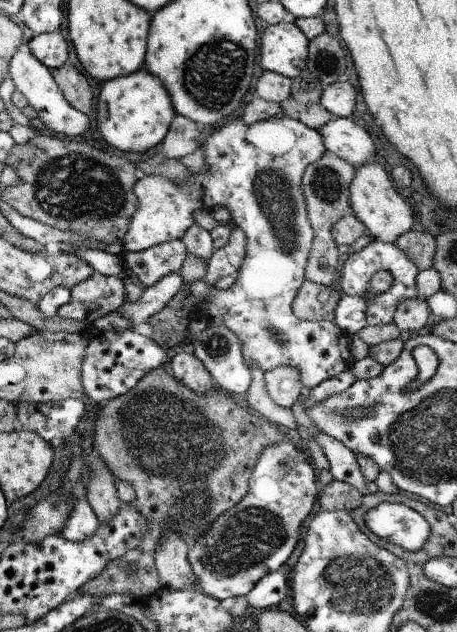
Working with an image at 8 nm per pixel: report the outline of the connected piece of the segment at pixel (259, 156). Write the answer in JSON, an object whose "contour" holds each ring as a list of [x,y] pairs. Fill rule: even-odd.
{"contour":[[[285,115],[253,125],[247,125],[242,117],[238,117],[231,123],[226,121],[218,125],[201,148],[205,165],[199,173],[189,170],[189,179],[183,185],[177,185],[163,175],[145,175],[136,182],[134,194],[139,199],[139,207],[131,219],[129,231],[122,236],[123,250],[147,251],[155,245],[182,240],[185,233],[195,225],[193,213],[199,207],[207,212],[215,207],[227,209],[234,224],[245,231],[245,257],[230,289],[219,290],[216,286],[207,285],[204,280],[193,281],[189,285],[189,297],[185,303],[189,319],[206,318],[207,323],[213,327],[227,327],[233,331],[241,343],[241,353],[249,367],[257,365],[261,371],[271,371],[280,365],[295,367],[299,371],[302,387],[307,389],[311,390],[322,381],[341,375],[353,362],[351,336],[333,321],[299,319],[292,308],[295,296],[306,280],[305,267],[315,234],[309,223],[301,181],[307,165],[321,159],[326,152],[323,137],[316,129]],[[203,194],[207,194],[207,203],[203,203]]]}

